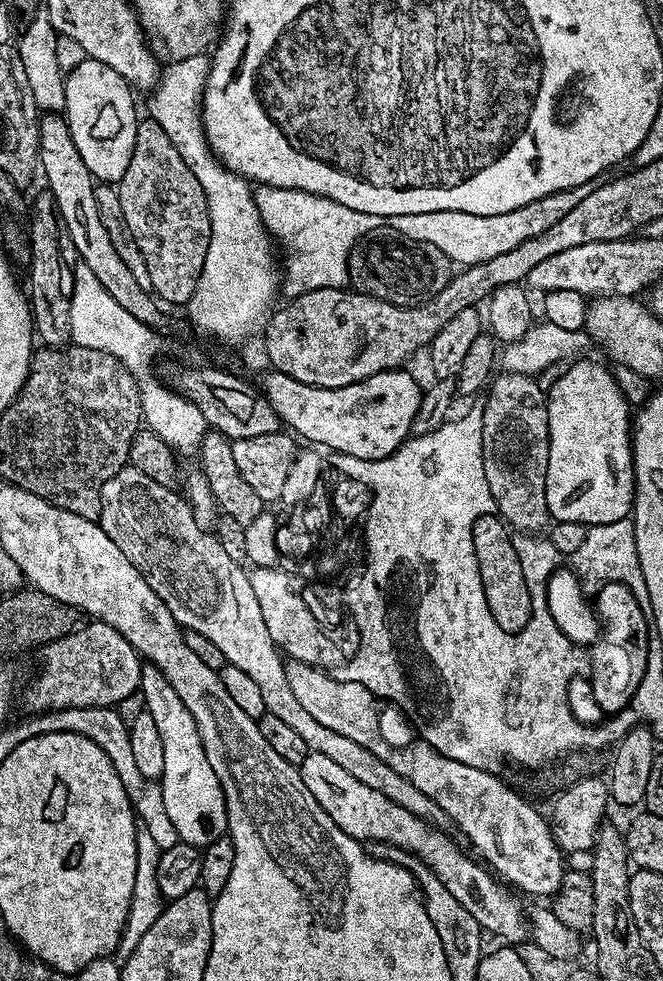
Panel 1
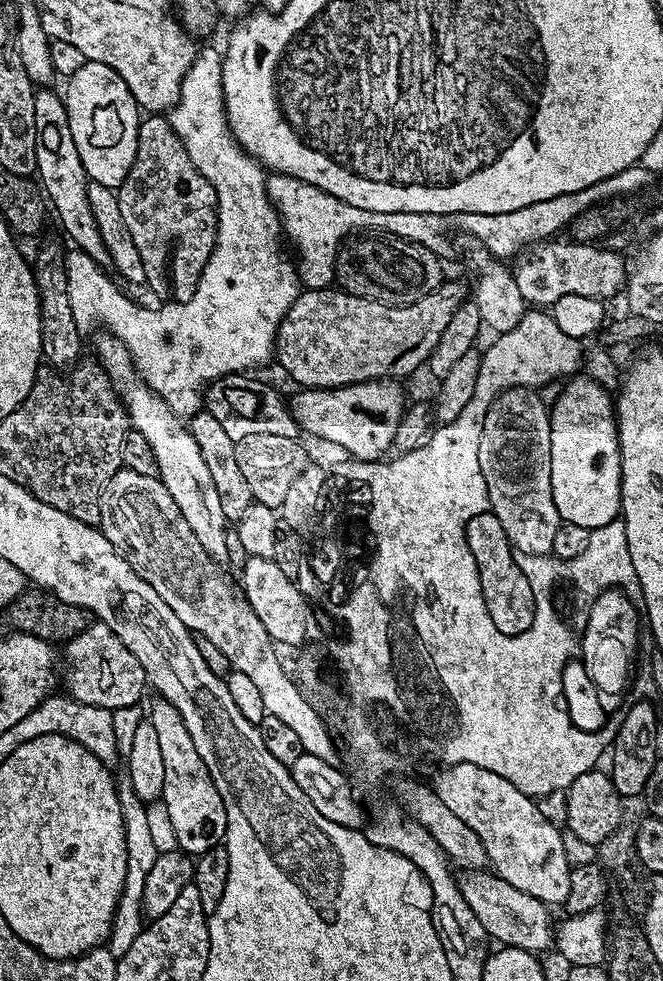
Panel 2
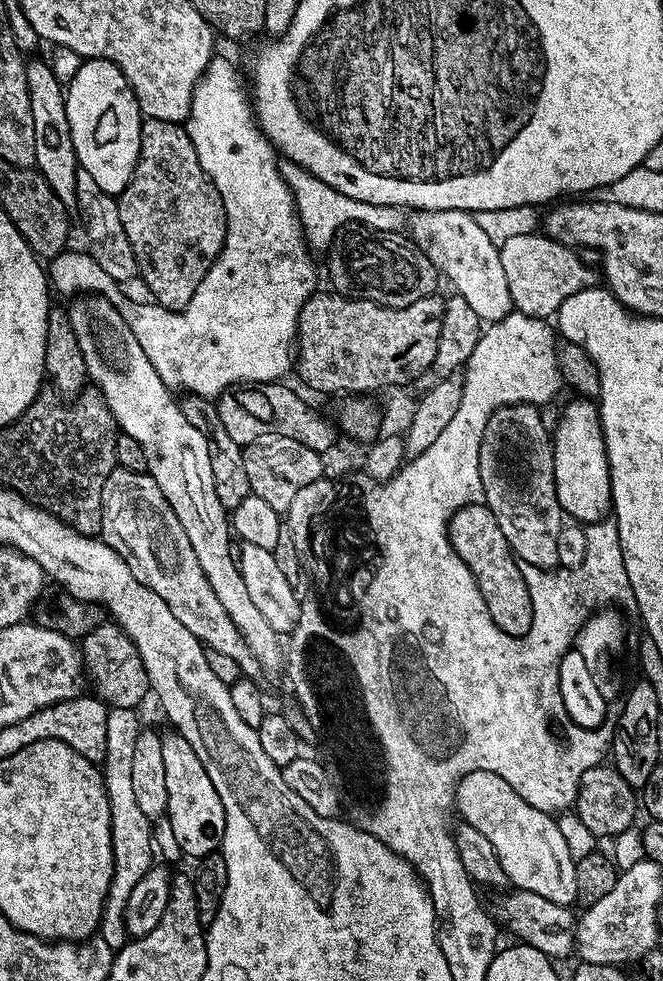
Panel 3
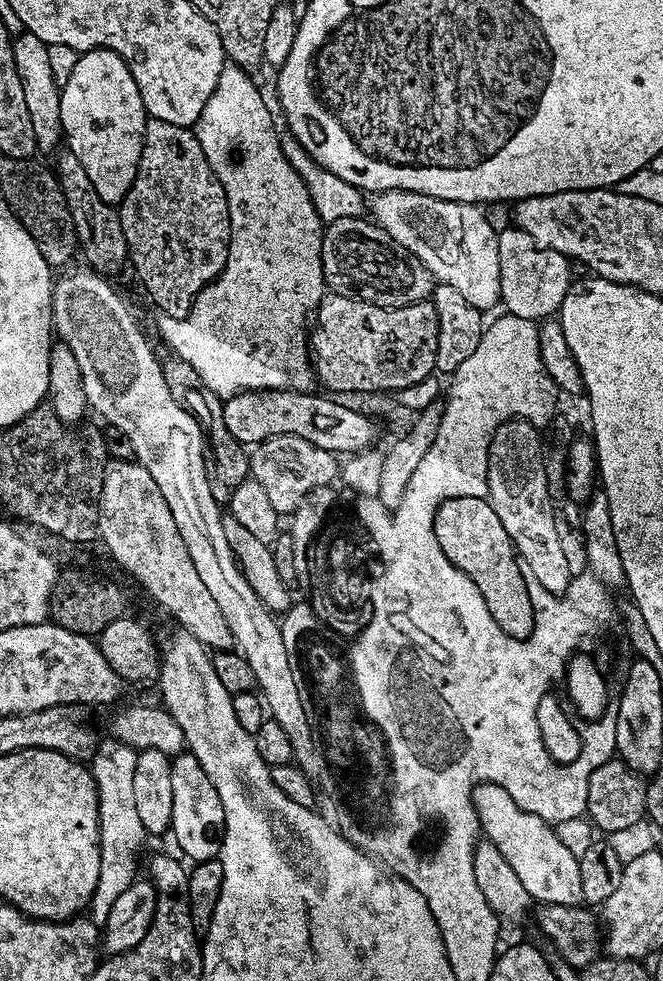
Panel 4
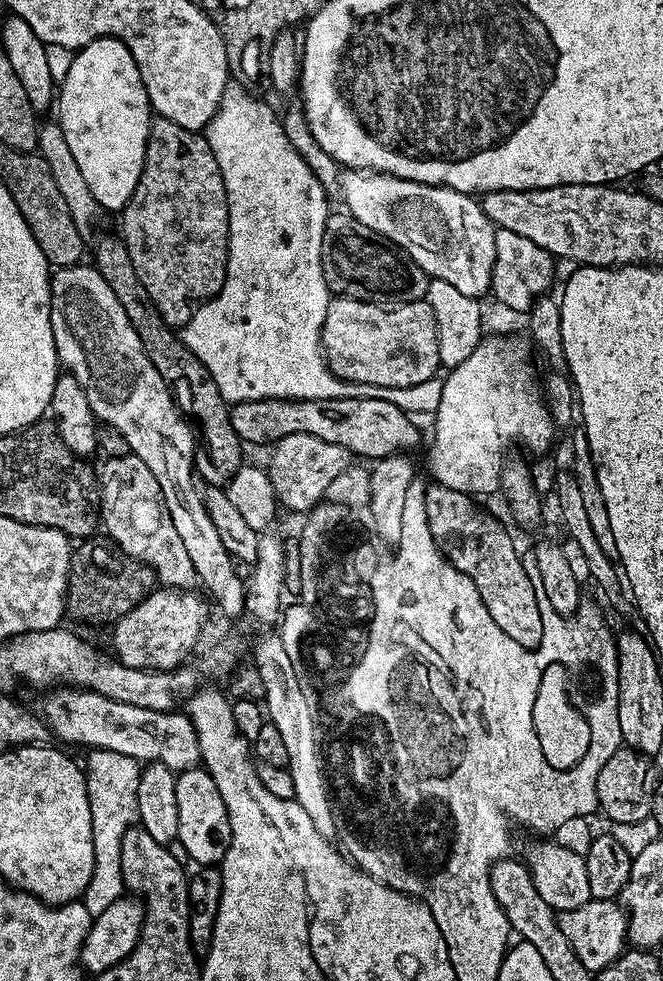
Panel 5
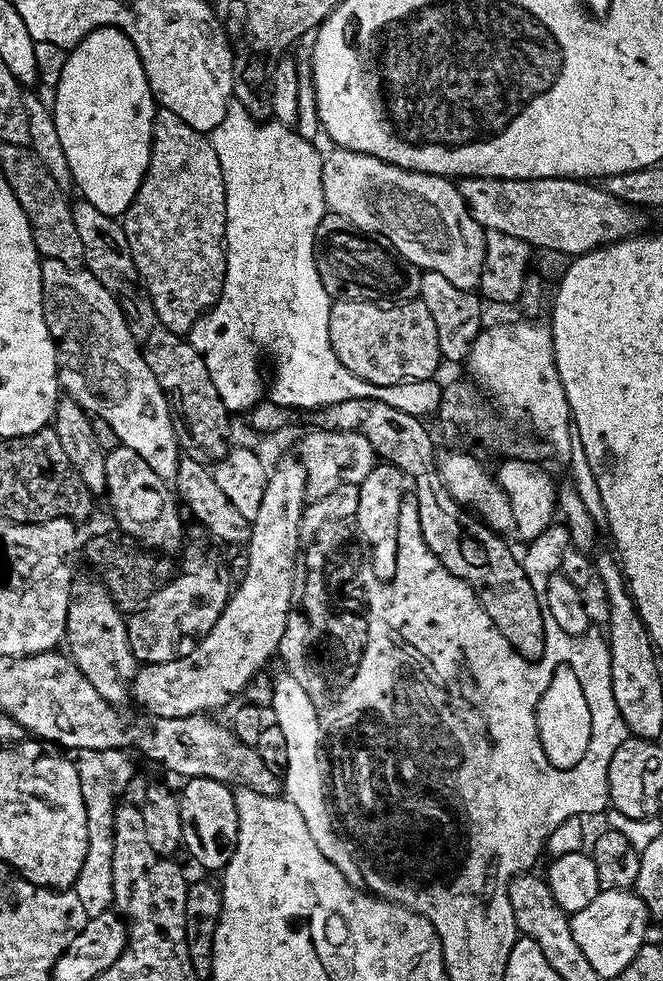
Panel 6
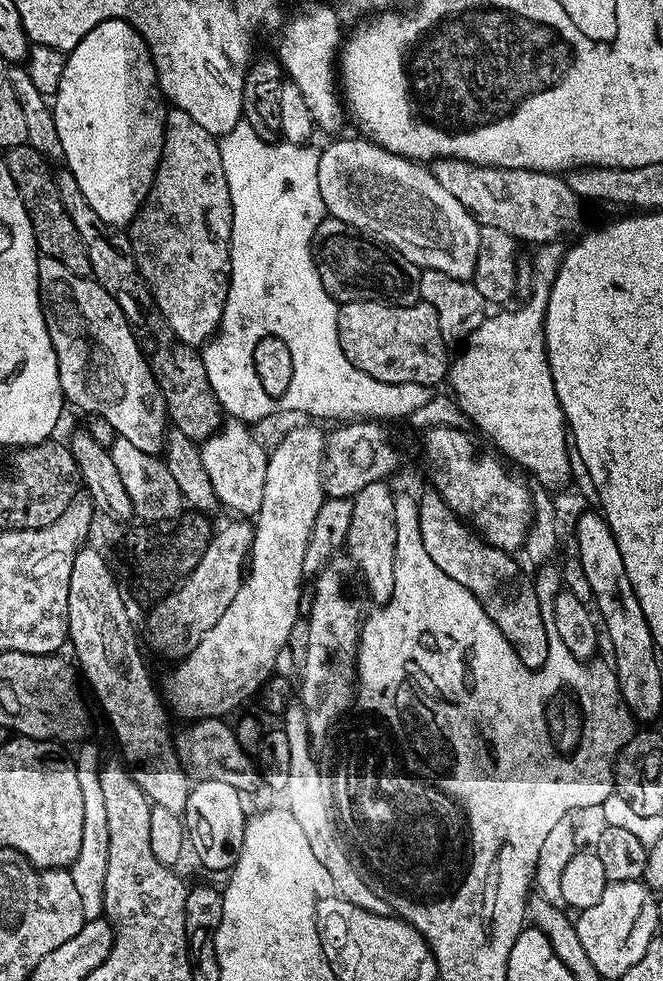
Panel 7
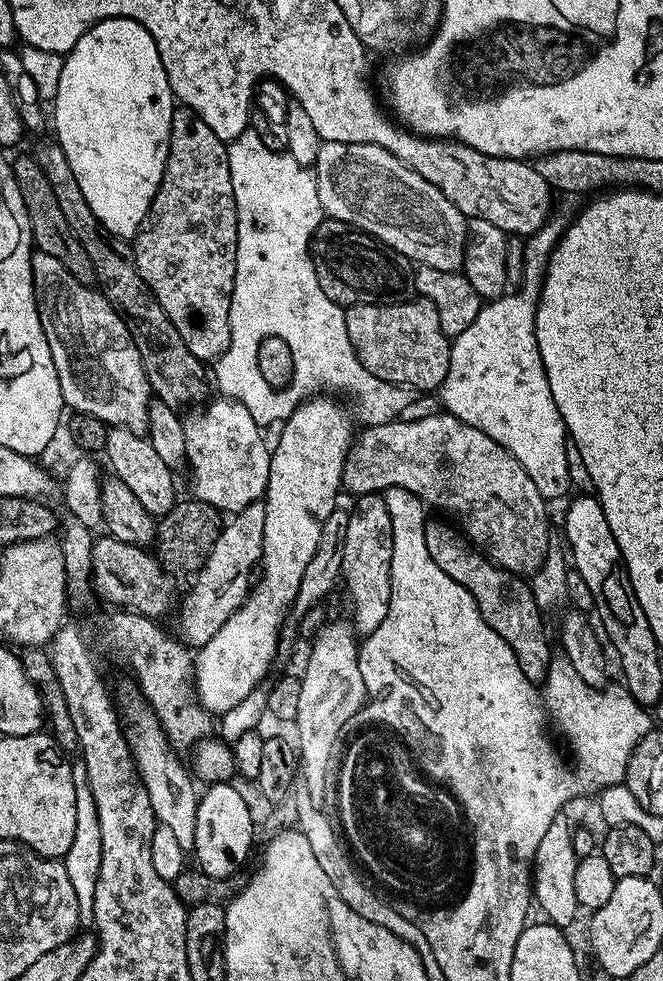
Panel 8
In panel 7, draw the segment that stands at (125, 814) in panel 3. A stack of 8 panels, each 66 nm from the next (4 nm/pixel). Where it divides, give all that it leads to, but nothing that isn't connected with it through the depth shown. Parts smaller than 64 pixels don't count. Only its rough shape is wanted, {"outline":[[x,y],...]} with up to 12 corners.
{"outline":[[99,750],[74,756],[82,850],[70,871],[85,920],[104,916],[110,829]]}

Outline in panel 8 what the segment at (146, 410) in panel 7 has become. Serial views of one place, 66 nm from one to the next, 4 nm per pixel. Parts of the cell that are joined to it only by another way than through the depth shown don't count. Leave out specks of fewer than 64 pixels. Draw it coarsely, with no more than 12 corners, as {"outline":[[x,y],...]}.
{"outline":[[39,250],[65,405],[147,433],[154,393],[116,307]]}

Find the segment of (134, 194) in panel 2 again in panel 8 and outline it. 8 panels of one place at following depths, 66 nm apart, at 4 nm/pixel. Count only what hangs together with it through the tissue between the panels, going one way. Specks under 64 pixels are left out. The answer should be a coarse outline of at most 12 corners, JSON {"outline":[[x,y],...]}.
{"outline":[[183,106],[136,269],[190,354],[230,346],[228,144]]}

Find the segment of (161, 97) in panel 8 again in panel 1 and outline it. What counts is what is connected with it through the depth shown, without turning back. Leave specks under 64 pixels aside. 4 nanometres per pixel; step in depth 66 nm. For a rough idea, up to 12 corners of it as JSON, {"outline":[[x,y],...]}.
{"outline":[[86,59],[64,76],[74,146],[118,182],[136,141],[133,89]]}

